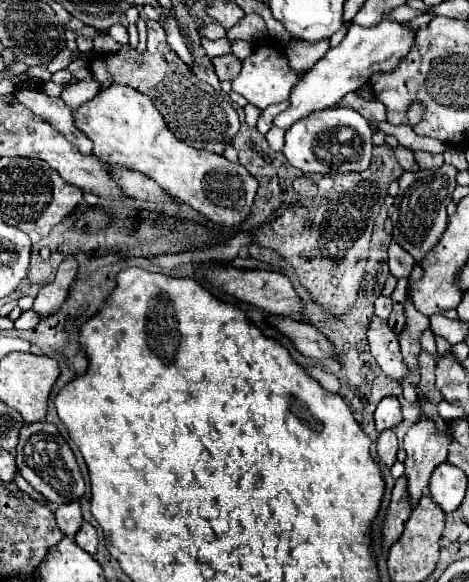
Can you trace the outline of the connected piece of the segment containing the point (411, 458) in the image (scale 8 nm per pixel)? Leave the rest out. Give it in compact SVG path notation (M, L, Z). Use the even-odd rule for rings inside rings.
M421 414L419 420L407 430L403 438L403 446L407 450L405 474L409 478L409 496L413 506L423 496L423 488L427 488L433 470L447 460L451 440L451 428L447 426L447 432L441 434L437 430L435 418L425 414Z

